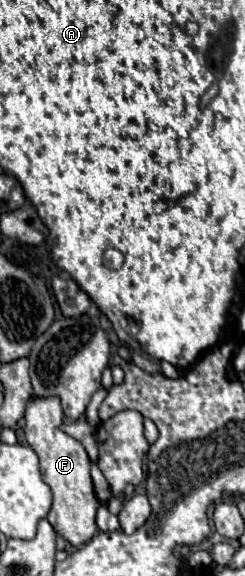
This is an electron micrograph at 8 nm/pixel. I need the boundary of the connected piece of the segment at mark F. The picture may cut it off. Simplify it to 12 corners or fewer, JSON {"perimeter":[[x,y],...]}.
{"perimeter":[[57,397],[29,401],[25,431],[53,493],[47,521],[73,547],[97,533],[83,445]]}

